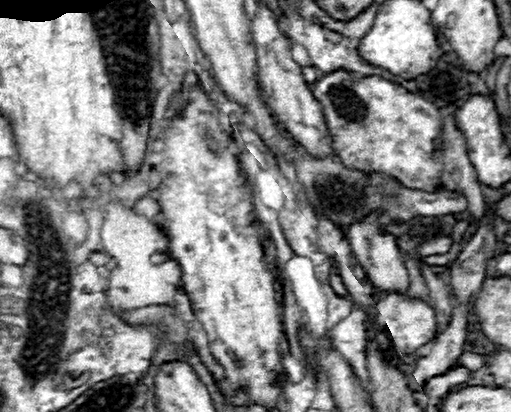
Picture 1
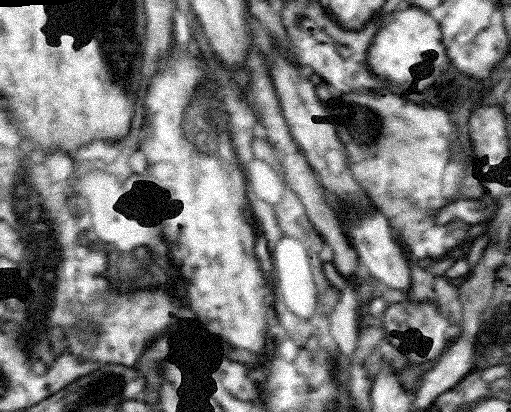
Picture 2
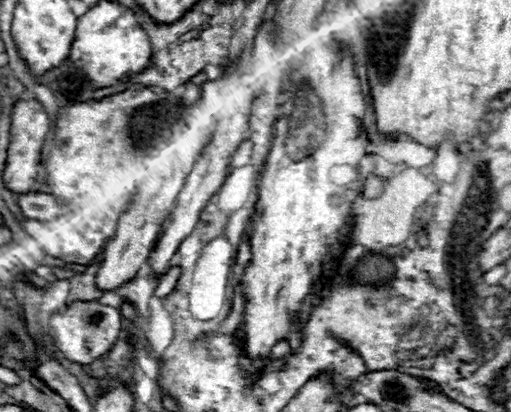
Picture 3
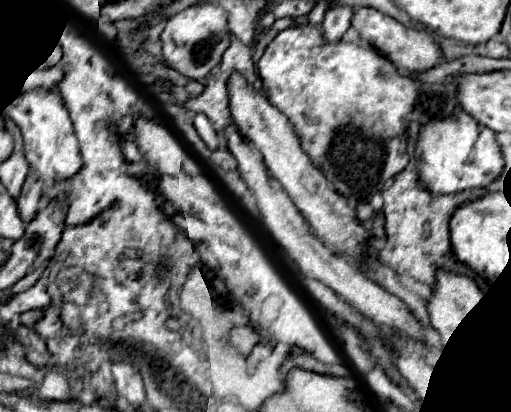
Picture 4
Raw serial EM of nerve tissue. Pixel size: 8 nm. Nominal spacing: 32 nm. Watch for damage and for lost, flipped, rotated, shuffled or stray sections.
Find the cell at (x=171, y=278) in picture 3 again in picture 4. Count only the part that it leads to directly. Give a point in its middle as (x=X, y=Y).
(x=207, y=132)

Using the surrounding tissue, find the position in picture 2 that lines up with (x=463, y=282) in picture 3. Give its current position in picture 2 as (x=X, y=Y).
(x=41, y=278)

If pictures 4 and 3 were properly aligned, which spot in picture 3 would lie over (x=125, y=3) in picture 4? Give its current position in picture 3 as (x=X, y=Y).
(x=72, y=406)

